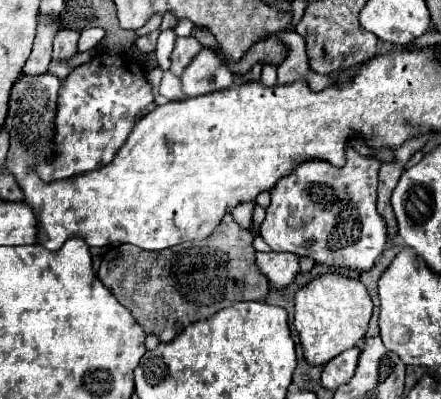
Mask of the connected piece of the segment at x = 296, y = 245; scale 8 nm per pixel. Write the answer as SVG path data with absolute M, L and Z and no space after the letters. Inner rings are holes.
M352 146L346 148L344 168L318 160L300 164L272 190L272 204L266 210L260 236L274 252L308 256L316 264L334 268L370 270L388 242L386 224L376 210L378 170L376 158L362 158Z

